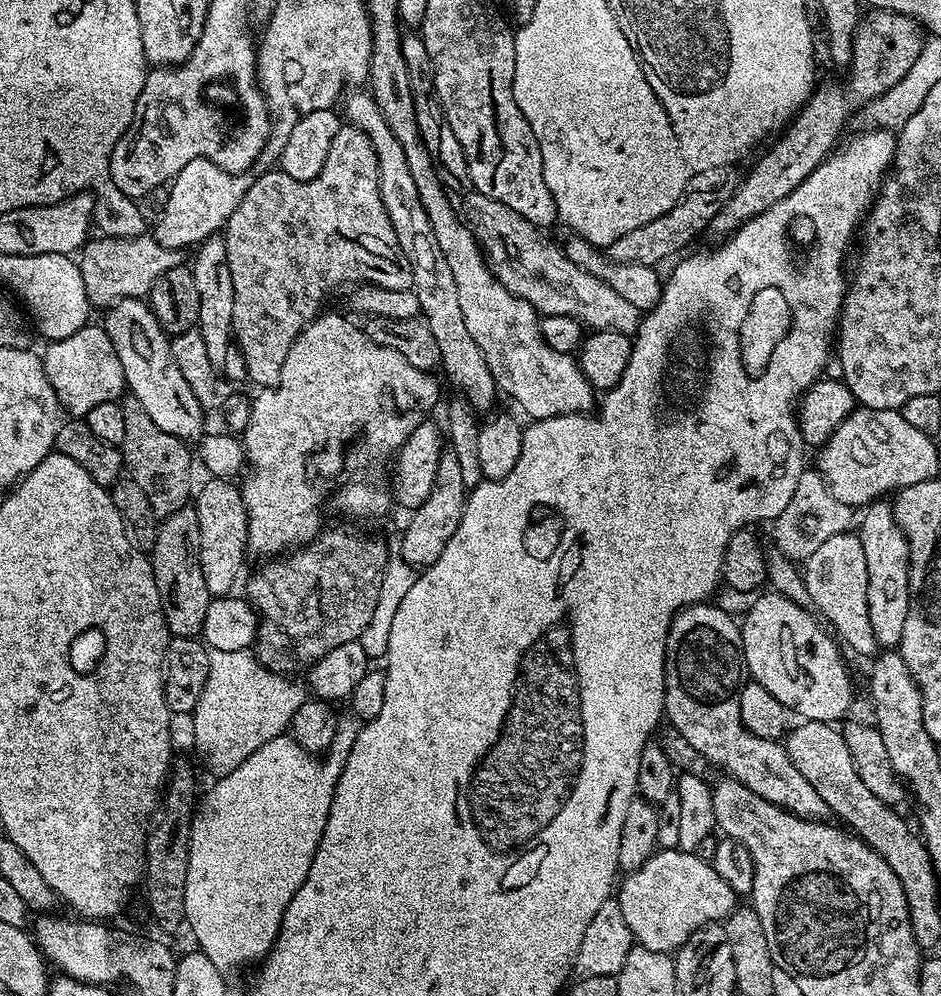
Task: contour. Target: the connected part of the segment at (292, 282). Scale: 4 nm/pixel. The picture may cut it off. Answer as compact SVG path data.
M341 126L341 128L338 130L338 134L334 134L334 142L330 146L330 154L326 154L326 166L322 166L322 170L314 178L310 178L309 180L295 180L294 178L290 178L290 174L286 174L285 172L281 172L279 170L264 170L264 173L262 173L260 177L257 175L255 179L253 179L252 185L250 185L246 190L246 194L242 198L242 202L238 202L238 210L234 210L234 214L230 214L228 223L225 224L222 229L222 235L224 237L224 241L226 242L226 262L230 262L230 279L234 281L234 318L232 319L232 339L235 347L240 349L242 358L246 362L248 380L251 381L251 383L254 382L256 384L260 384L256 386L271 386L279 382L280 375L282 374L282 362L286 362L286 354L290 350L290 346L294 342L294 338L298 338L300 331L302 331L304 327L307 326L312 320L315 320L317 316L321 315L322 307L320 308L320 300L326 299L328 292L334 291L339 284L349 283L348 285L351 285L353 282L367 282L369 284L377 284L379 288L385 288L386 290L406 290L407 288L412 287L412 271L409 270L407 263L405 263L400 255L398 238L394 234L392 223L386 214L386 206L380 197L380 187L376 181L376 151L374 151L372 148L370 138L361 128Z

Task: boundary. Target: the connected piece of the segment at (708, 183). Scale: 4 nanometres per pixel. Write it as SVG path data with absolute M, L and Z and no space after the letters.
M729 166L697 172L692 181L688 183L688 191L680 197L680 201L673 208L666 210L666 214L658 214L658 218L646 222L646 226L638 226L638 230L630 230L622 234L615 242L607 245L607 256L619 264L650 264L653 266L659 265L659 260L668 260L676 255L679 257L685 251L683 248L700 231L703 233L707 229L714 214L718 214L718 210L722 210L724 203L734 194L738 183L736 170L735 167Z

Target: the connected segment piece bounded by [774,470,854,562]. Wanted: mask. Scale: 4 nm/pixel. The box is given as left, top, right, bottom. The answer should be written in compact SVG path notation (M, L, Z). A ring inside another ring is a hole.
M805 470L802 478L798 478L798 487L792 492L786 510L774 521L776 527L775 547L780 549L793 562L803 562L818 546L838 532L849 531L854 524L853 509L849 505L838 502L828 489L828 483L816 470Z

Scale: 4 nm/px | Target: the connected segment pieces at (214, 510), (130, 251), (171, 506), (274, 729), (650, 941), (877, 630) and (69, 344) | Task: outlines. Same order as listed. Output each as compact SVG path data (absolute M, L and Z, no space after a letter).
M208 478L205 484L199 485L194 496L194 507L198 514L198 530L200 531L200 561L202 562L202 578L206 578L206 590L210 590L213 598L229 595L244 568L244 556L248 550L248 508L244 504L244 494L239 487L232 485L228 478Z
M143 234L130 238L98 236L89 239L78 254L77 264L86 287L89 303L93 306L109 307L126 297L147 297L156 279L168 269L181 265L181 253L158 243L153 235Z
M131 394L123 397L120 409L126 434L122 434L122 442L118 447L121 456L124 457L127 475L134 482L138 482L138 486L142 486L146 498L150 498L150 506L156 511L157 517L163 518L174 514L174 510L183 508L189 503L194 492L194 484L192 488L194 456L193 453L192 456L188 453L189 445L174 434L166 434L166 430L162 430L162 426L157 426L150 419L150 414L142 410L142 402L138 402L138 398L134 398Z
M248 650L209 651L210 674L202 686L202 698L190 714L192 736L204 751L204 760L219 778L238 770L258 746L266 746L270 738L278 738L289 731L298 706L309 700L310 692L303 683L291 684L287 675L265 667Z
M668 846L665 852L653 852L645 864L627 873L619 881L618 899L622 918L626 918L626 926L632 931L633 941L646 950L669 954L681 948L691 932L700 932L703 924L727 920L730 913L738 907L738 894L715 872L709 861L696 856L694 852L682 852L676 846Z
M873 502L863 512L864 517L858 520L858 535L866 554L866 602L869 603L871 629L877 645L892 650L900 643L902 629L906 626L906 610L910 606L908 539L894 518L891 503Z
M87 324L69 338L51 341L42 352L44 369L54 386L57 403L76 418L83 418L99 403L117 401L126 390L122 364L107 331L96 324Z

